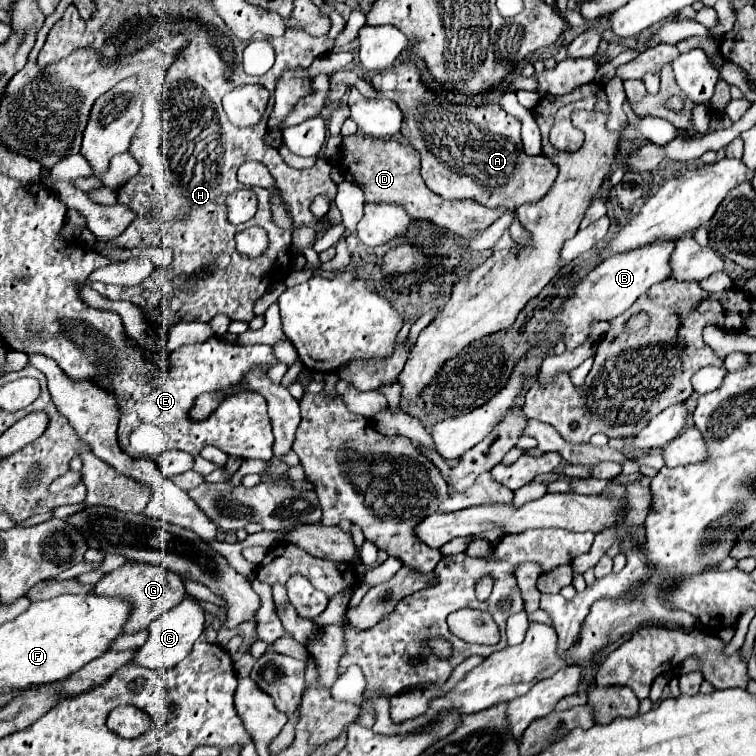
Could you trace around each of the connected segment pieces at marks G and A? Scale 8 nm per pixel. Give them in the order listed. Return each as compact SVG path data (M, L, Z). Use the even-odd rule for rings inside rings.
M131 562L107 574L95 584L93 592L97 592L97 596L119 596L131 602L131 614L129 620L125 622L123 634L135 634L149 628L153 620L175 608L185 598L185 586L179 574L173 574L157 564L143 564L143 562Z
M403 62L391 70L377 72L371 84L379 92L379 98L389 98L401 108L403 112L401 134L421 154L421 176L425 184L433 192L437 192L437 196L445 200L469 198L487 208L507 206L515 210L521 204L541 200L553 186L557 176L557 166L549 162L545 156L527 156L525 152L521 152L523 150L519 138L521 122L511 114L507 114L499 104L485 102L481 106L473 106L473 104L453 104L449 100L443 100L423 84L421 74L413 62Z

